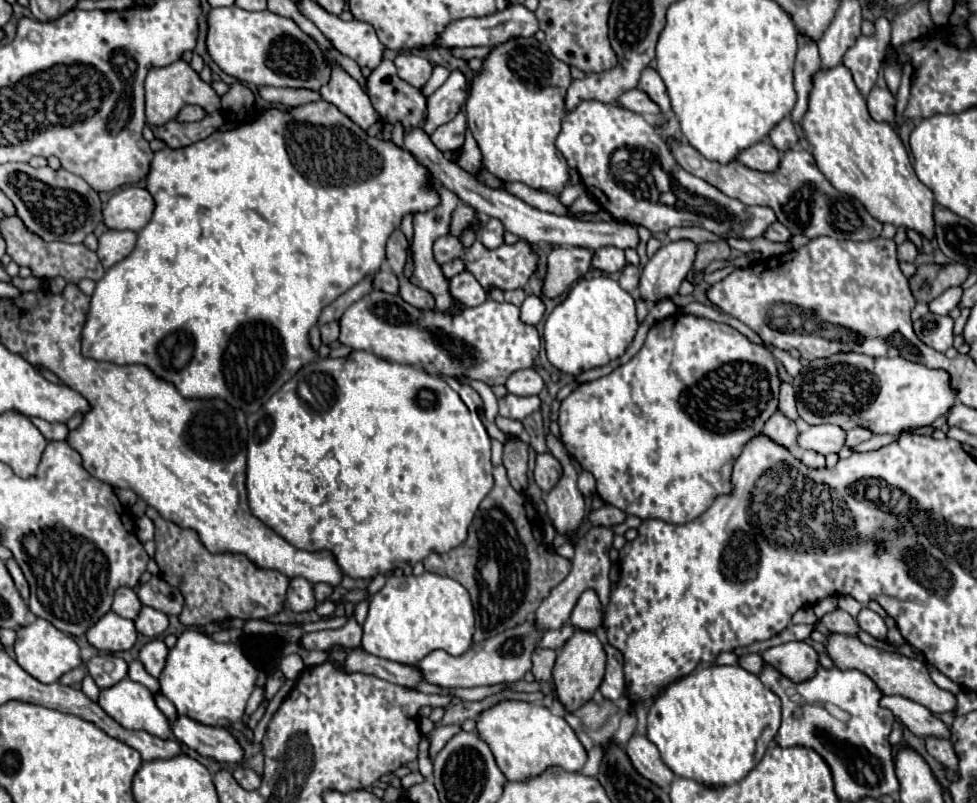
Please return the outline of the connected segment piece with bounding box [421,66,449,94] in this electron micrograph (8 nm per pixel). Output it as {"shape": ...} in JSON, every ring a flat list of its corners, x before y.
{"shape":[[435,66,435,68,433,68,433,74,431,74,431,78,429,78,429,82,427,82,421,90,423,90,425,94,431,94,431,92,435,92,447,78,449,78,449,70,443,68,443,66]]}

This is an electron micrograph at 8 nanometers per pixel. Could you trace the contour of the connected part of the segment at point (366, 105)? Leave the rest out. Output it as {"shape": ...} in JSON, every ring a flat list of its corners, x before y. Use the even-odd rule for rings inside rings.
{"shape":[[333,60,333,76,325,88,321,88,321,98,337,106,345,116,349,116,359,128,367,130,377,122,377,114,369,102,369,96,363,92,359,82,343,72]]}

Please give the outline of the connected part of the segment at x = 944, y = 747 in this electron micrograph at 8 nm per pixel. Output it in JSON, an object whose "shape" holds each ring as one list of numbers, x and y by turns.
{"shape":[[925,738,925,744,927,752,945,766,947,776,951,780,959,780,959,760,953,750,953,744,949,740,937,740,937,738]]}

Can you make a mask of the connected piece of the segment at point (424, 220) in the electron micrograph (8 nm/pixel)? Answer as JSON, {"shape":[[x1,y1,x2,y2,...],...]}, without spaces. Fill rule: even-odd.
{"shape":[[431,180,429,186,437,190,441,202,439,202,439,206,435,206,429,212,413,214,413,240,411,240,411,248,409,248,411,250,411,260,413,260,413,276,409,278,409,282,419,286,419,288,429,290,431,294,435,294,437,308,449,308,449,304,453,304,455,300,451,298,451,294,447,290,447,280,441,280,441,268,433,258,433,242,439,236,445,236,449,232,449,216,453,212,453,204,457,204,457,196,455,196,455,192,449,192,447,188,437,184,435,180]]}

